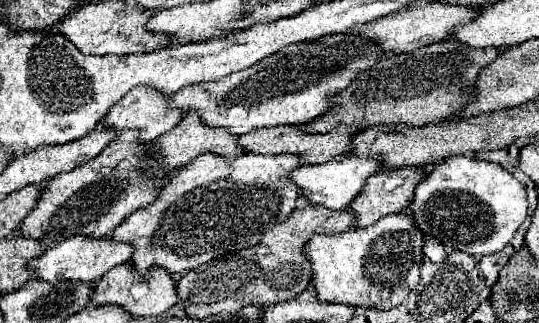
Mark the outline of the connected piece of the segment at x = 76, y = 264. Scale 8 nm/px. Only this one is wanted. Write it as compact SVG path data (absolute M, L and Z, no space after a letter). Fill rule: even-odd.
M75 236L75 238L67 238L63 244L59 244L59 248L49 248L43 256L31 260L29 266L31 266L31 270L35 270L35 276L37 276L37 278L47 280L47 282L51 282L51 284L57 284L57 280L99 282L99 278L101 278L107 270L111 270L111 268L115 268L115 266L127 262L127 258L131 258L131 246L127 246L127 242L111 242L109 238L83 238L83 236Z

